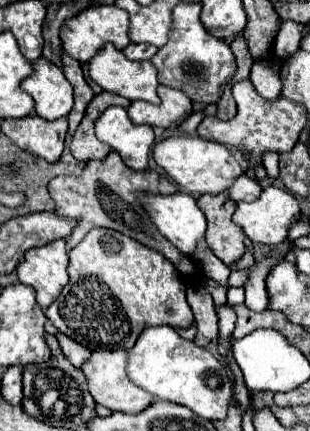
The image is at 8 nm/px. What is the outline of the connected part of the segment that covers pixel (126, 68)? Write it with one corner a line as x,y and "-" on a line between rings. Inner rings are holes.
105,44
97,56
91,58
89,62
89,76
107,92
115,92
119,96
125,96
129,98
131,102
133,100
145,100
145,102
151,102
151,104
159,104
159,96
157,96
157,86
159,86
159,80
157,80
157,70
151,62
133,62
133,60
127,60
125,54
121,50
117,50
113,44

